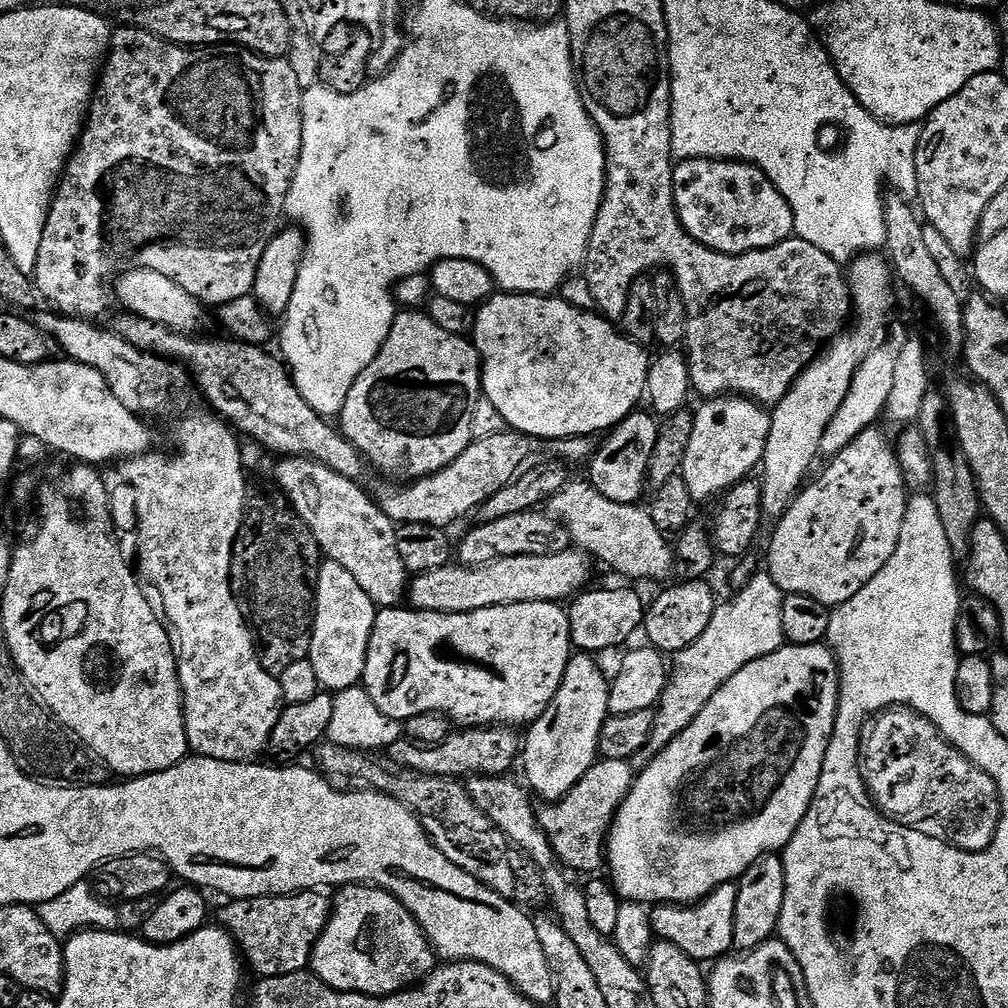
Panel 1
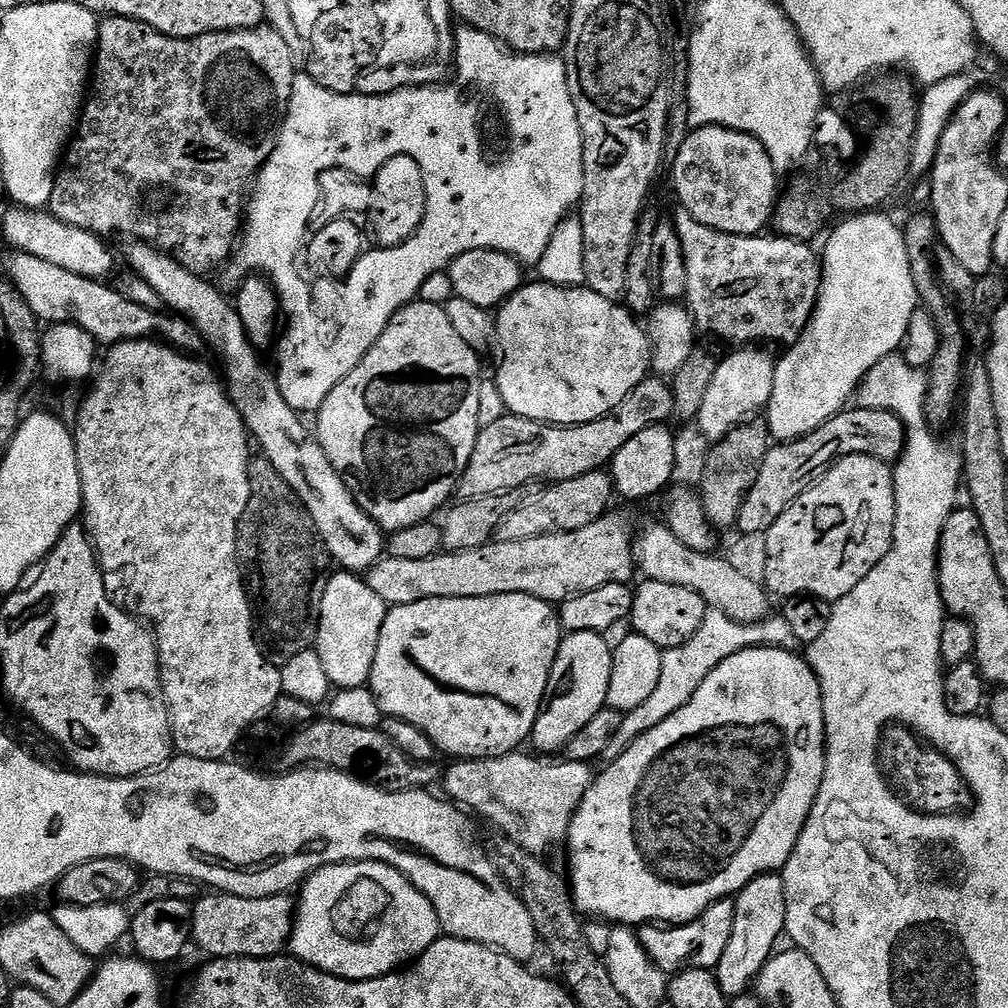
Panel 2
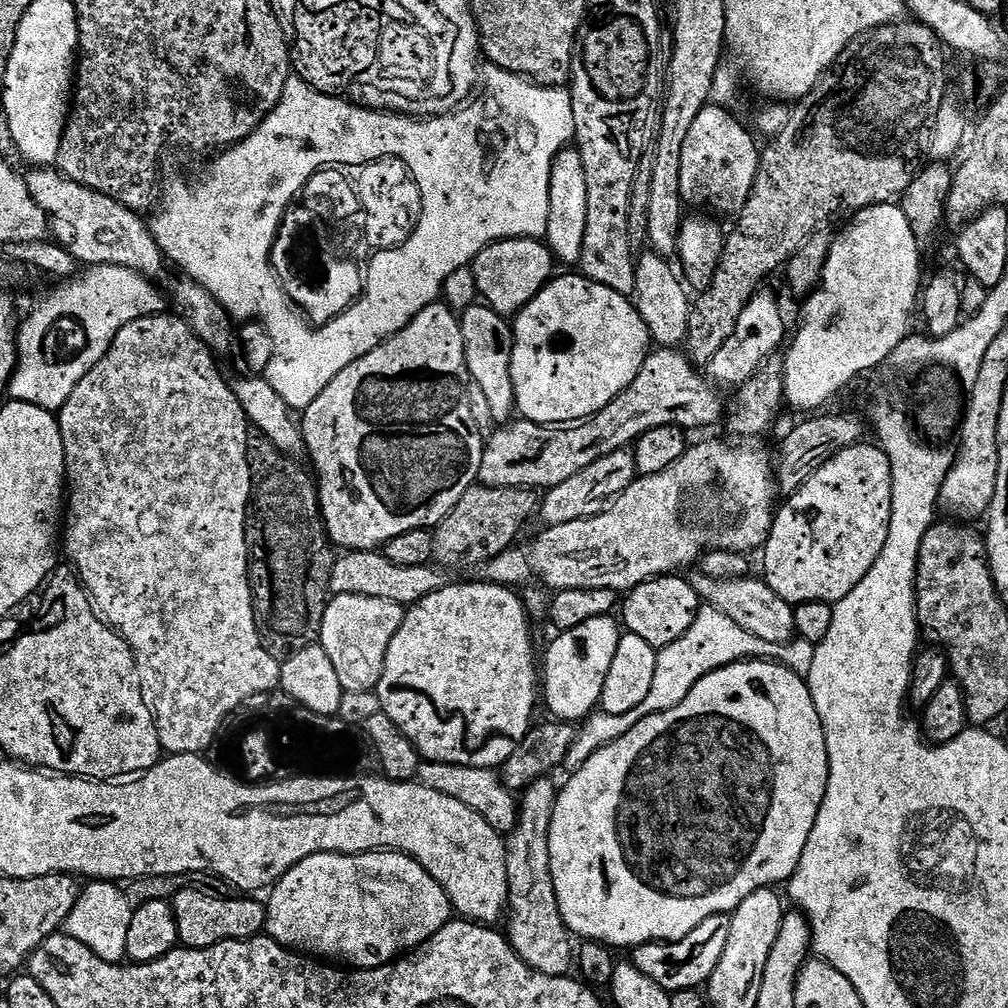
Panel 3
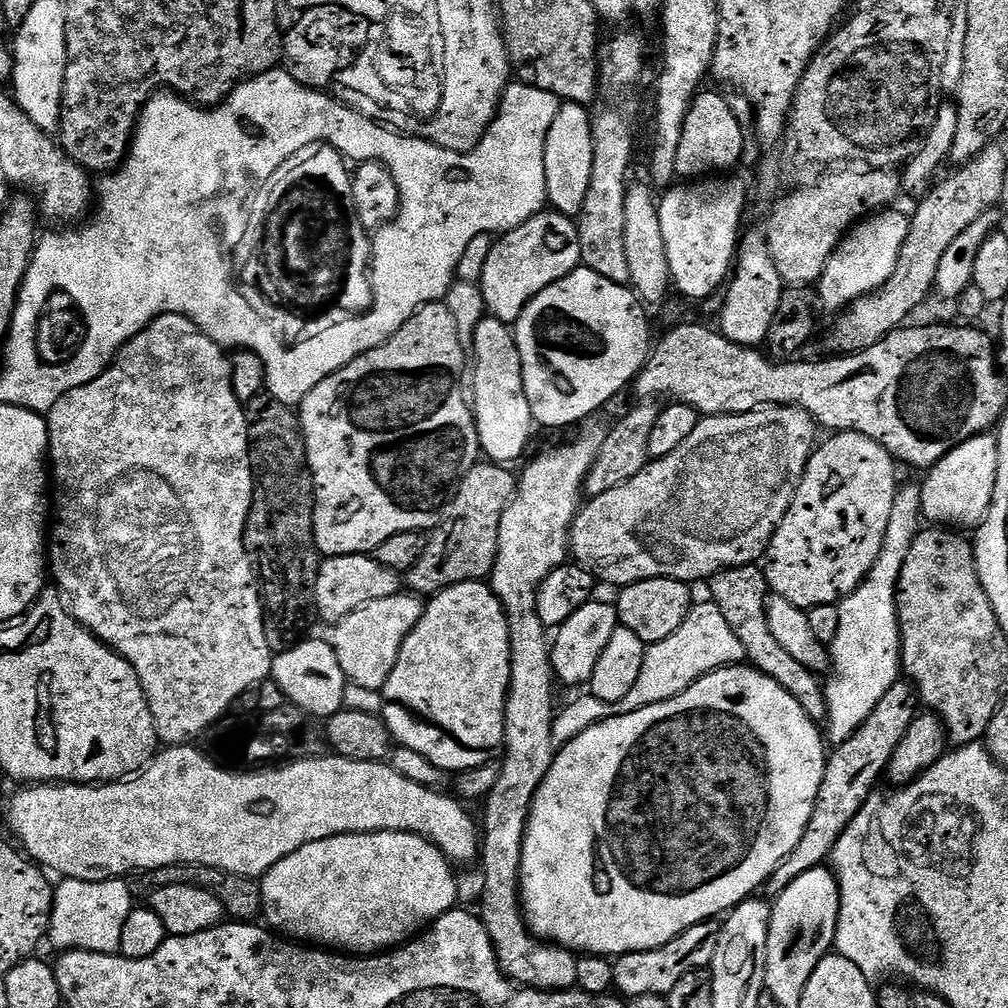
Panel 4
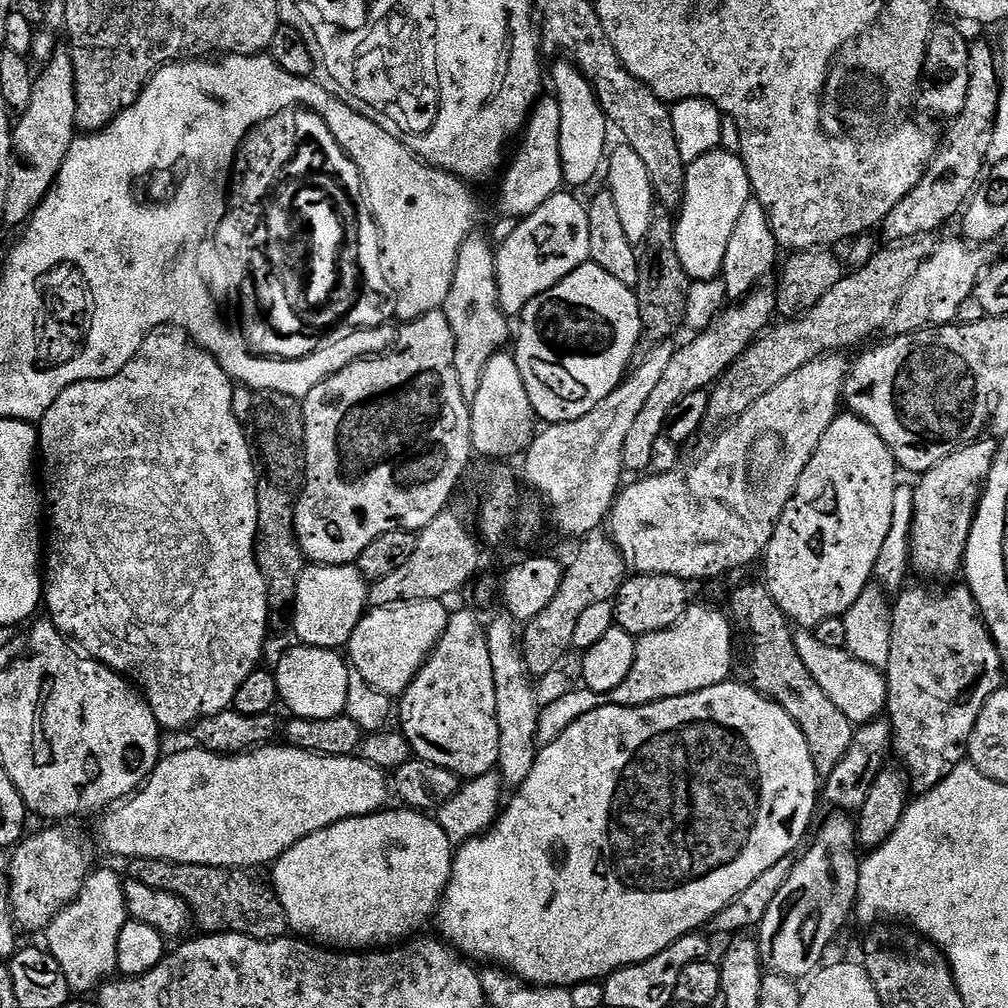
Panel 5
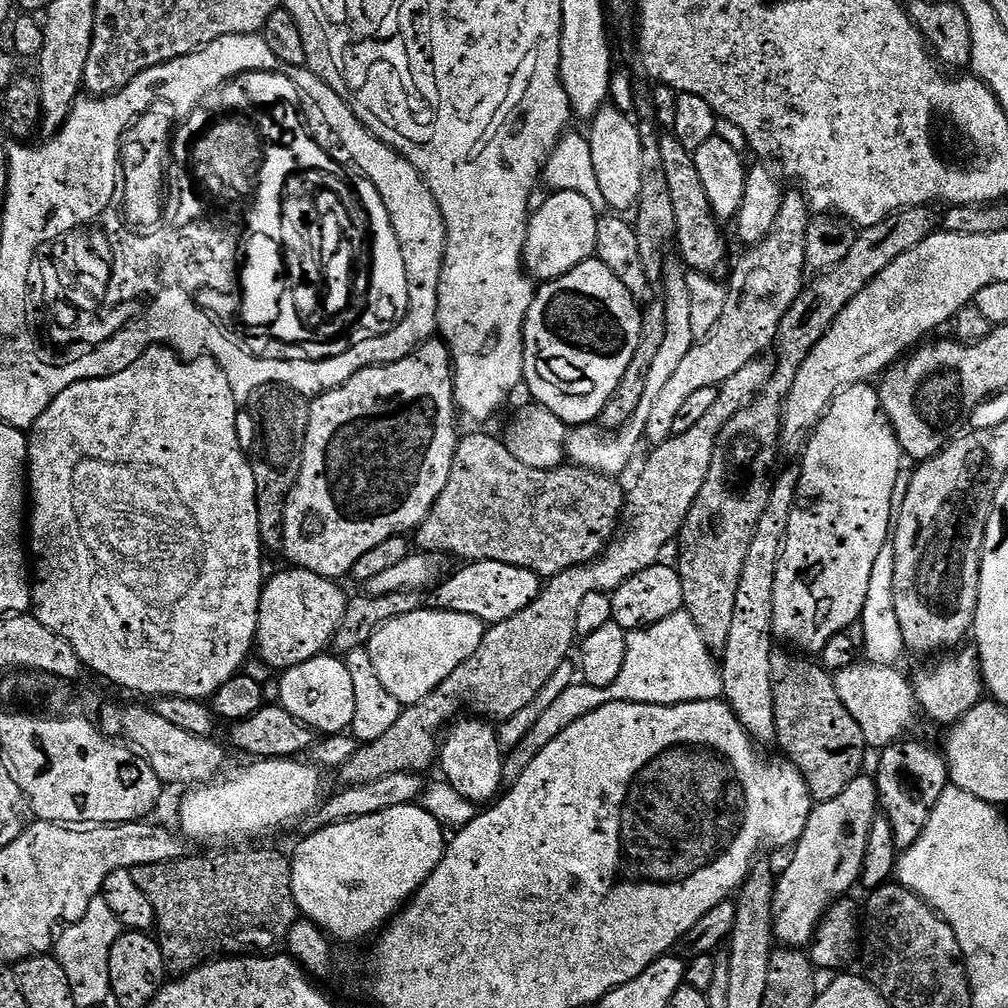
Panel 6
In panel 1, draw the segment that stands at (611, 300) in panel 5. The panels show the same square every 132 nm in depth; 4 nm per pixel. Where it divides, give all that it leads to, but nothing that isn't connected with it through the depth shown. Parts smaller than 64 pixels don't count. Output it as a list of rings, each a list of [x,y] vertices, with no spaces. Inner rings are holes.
[[[493,294],[475,309],[474,319],[470,324],[470,339],[476,345],[476,353],[480,355],[480,375],[482,377],[483,399],[494,402],[498,414],[502,414],[505,425],[511,431],[521,432],[523,436],[535,438],[541,442],[550,440],[565,440],[571,436],[591,436],[607,433],[609,430],[621,424],[632,412],[637,411],[639,400],[643,401],[648,386],[648,366],[650,356],[647,356],[645,345],[637,344],[628,336],[625,336],[613,321],[604,319],[599,312],[593,310],[587,312],[581,308],[570,306],[559,295],[545,294],[542,296],[530,296],[527,294]]]

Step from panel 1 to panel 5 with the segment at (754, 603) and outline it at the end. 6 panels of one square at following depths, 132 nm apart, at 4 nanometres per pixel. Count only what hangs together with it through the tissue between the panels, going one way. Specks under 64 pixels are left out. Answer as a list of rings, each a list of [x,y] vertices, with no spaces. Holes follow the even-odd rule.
[[[689,603],[688,609],[674,626],[646,634],[636,641],[634,666],[622,686],[613,692],[591,692],[589,688],[577,687],[570,694],[550,702],[550,706],[541,708],[538,718],[537,745],[543,746],[554,742],[582,714],[598,710],[606,703],[617,704],[623,708],[640,708],[644,704],[653,704],[666,698],[678,698],[718,686],[729,679],[732,672],[732,628],[734,624],[727,615],[716,608],[707,608],[704,604]]]

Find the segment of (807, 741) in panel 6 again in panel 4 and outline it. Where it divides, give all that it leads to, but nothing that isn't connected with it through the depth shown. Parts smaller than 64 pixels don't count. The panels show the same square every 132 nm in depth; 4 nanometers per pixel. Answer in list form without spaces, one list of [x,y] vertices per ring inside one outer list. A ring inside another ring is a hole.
[[[747,564],[737,568],[727,568],[725,572],[714,574],[707,581],[706,588],[712,591],[711,603],[722,610],[722,618],[730,622],[730,630],[742,642],[744,655],[751,667],[757,668],[762,674],[774,678],[782,690],[786,690],[806,710],[806,714],[817,722],[827,721],[828,699],[824,697],[824,688],[819,684],[817,673],[810,671],[802,662],[797,662],[790,653],[782,650],[781,644],[770,634],[768,621],[768,598],[770,589],[768,579],[764,577],[764,568],[756,564]]]

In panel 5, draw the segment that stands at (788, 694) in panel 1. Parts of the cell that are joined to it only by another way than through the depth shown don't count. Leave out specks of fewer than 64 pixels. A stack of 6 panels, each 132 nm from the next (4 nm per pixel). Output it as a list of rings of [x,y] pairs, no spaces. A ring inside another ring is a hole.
[[[725,682],[718,686],[710,686],[706,690],[698,690],[694,694],[686,694],[678,698],[666,698],[653,704],[644,704],[640,708],[623,708],[617,704],[606,702],[598,710],[590,710],[590,714],[582,714],[582,718],[578,718],[578,722],[574,722],[562,735],[554,738],[554,742],[543,745],[537,751],[536,761],[526,778],[526,782],[522,782],[520,787],[515,789],[513,796],[516,797],[512,801],[510,801],[511,799],[507,801],[506,807],[499,813],[496,823],[484,835],[475,836],[473,840],[467,840],[465,844],[459,845],[455,849],[452,858],[452,877],[449,879],[449,884],[440,899],[439,909],[434,916],[435,922],[440,923],[441,933],[439,932],[439,935],[469,961],[488,960],[484,962],[492,966],[499,966],[511,972],[512,975],[519,976],[527,984],[539,984],[542,988],[571,988],[573,984],[586,982],[587,980],[603,981],[610,973],[617,972],[619,968],[625,968],[631,964],[654,958],[654,954],[666,950],[666,946],[670,946],[678,938],[687,936],[689,932],[703,929],[703,924],[705,927],[730,902],[737,900],[748,889],[750,882],[754,882],[754,878],[766,874],[766,870],[770,870],[770,866],[774,866],[782,858],[792,856],[795,853],[795,848],[800,843],[802,843],[801,845],[805,843],[806,837],[813,827],[812,815],[816,812],[816,796],[818,800],[818,777],[814,766],[814,758],[810,754],[810,746],[806,742],[806,734],[802,734],[798,722],[794,722],[794,718],[790,718],[790,714],[786,714],[786,710],[782,710],[782,706],[778,706],[761,692],[756,691],[751,683],[732,683]]]

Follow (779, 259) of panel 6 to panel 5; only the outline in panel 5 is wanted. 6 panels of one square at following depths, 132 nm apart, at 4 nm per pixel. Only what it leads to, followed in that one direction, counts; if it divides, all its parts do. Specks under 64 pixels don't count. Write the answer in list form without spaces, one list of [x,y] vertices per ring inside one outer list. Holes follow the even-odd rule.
[[[764,287],[753,288],[743,300],[725,307],[723,313],[717,316],[710,327],[695,333],[691,337],[693,340],[685,348],[677,347],[673,351],[670,366],[666,366],[658,386],[654,386],[650,398],[646,398],[646,406],[642,406],[638,418],[634,418],[630,434],[626,434],[626,446],[622,446],[622,458],[629,473],[644,474],[651,469],[648,467],[656,456],[656,439],[658,441],[661,439],[670,410],[674,410],[674,406],[678,406],[678,402],[682,402],[686,394],[711,389],[727,372],[728,367],[752,345],[753,340],[773,323],[772,316],[777,315],[777,293],[772,288]]]

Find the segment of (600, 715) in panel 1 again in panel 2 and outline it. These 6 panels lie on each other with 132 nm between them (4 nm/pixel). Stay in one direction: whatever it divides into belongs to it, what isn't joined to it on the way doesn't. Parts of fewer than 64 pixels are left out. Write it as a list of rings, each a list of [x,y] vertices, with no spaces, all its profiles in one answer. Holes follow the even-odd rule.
[[[569,632],[561,639],[560,649],[554,658],[552,673],[548,679],[548,689],[544,695],[544,705],[540,708],[538,718],[534,722],[534,730],[530,737],[531,747],[540,752],[560,752],[567,749],[568,743],[576,737],[586,724],[604,709],[608,703],[610,690],[610,674],[612,673],[613,645],[607,644],[605,637],[599,632]]]

